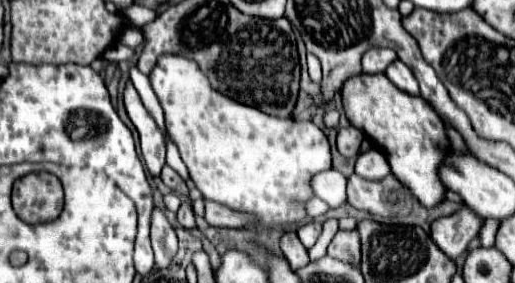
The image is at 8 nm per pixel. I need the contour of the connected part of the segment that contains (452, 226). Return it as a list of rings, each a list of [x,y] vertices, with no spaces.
[[[465,205],[453,215],[435,219],[431,223],[431,239],[441,247],[441,251],[455,259],[467,249],[469,241],[473,241],[475,235],[479,235],[481,227],[483,219]]]

